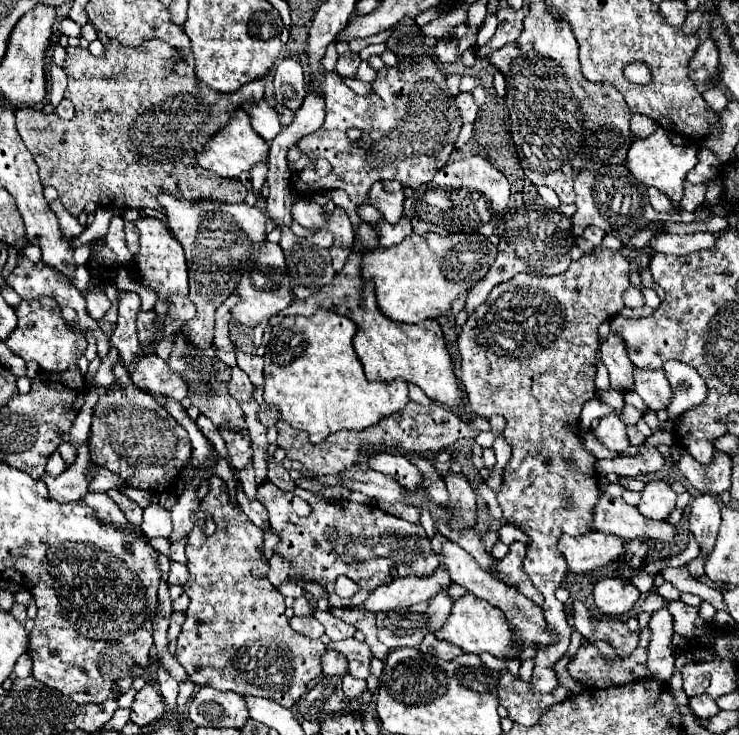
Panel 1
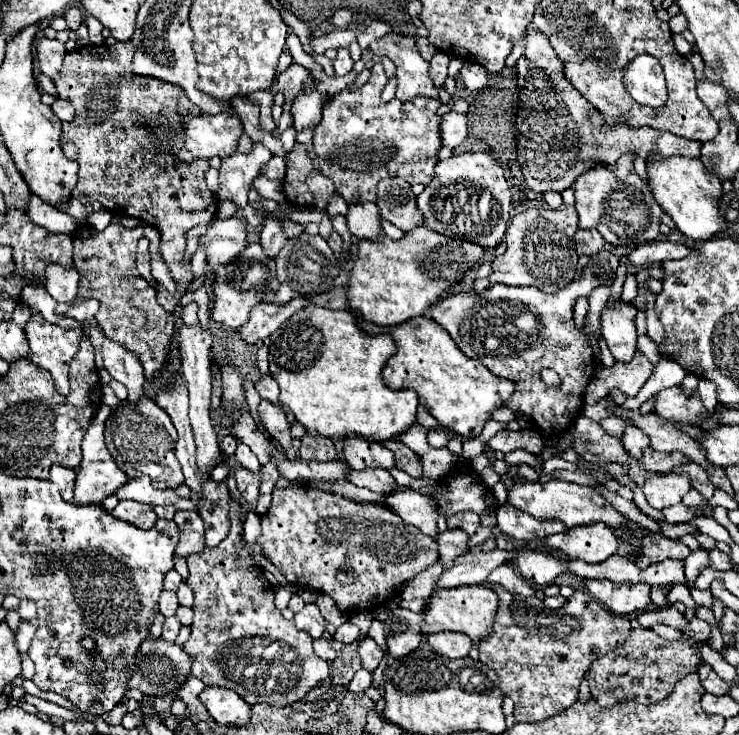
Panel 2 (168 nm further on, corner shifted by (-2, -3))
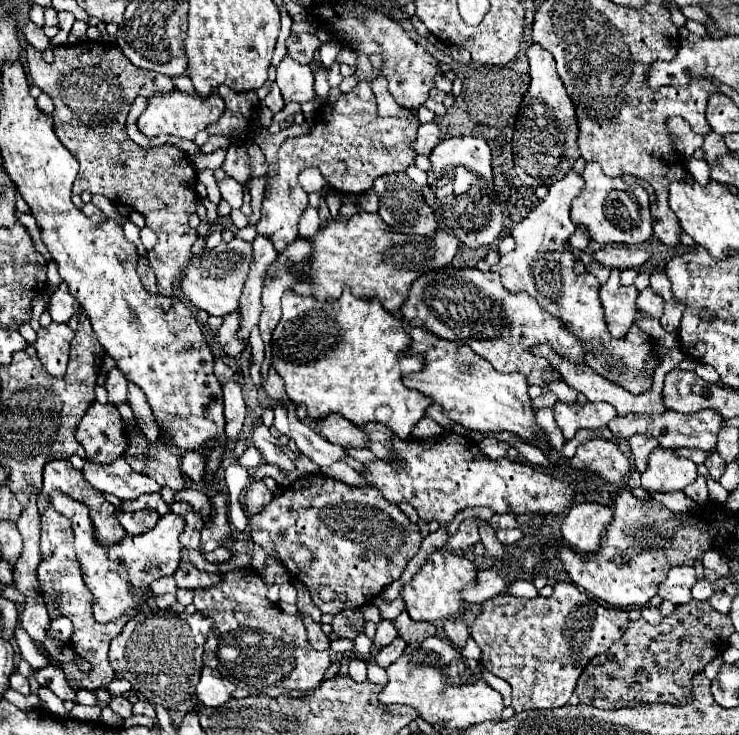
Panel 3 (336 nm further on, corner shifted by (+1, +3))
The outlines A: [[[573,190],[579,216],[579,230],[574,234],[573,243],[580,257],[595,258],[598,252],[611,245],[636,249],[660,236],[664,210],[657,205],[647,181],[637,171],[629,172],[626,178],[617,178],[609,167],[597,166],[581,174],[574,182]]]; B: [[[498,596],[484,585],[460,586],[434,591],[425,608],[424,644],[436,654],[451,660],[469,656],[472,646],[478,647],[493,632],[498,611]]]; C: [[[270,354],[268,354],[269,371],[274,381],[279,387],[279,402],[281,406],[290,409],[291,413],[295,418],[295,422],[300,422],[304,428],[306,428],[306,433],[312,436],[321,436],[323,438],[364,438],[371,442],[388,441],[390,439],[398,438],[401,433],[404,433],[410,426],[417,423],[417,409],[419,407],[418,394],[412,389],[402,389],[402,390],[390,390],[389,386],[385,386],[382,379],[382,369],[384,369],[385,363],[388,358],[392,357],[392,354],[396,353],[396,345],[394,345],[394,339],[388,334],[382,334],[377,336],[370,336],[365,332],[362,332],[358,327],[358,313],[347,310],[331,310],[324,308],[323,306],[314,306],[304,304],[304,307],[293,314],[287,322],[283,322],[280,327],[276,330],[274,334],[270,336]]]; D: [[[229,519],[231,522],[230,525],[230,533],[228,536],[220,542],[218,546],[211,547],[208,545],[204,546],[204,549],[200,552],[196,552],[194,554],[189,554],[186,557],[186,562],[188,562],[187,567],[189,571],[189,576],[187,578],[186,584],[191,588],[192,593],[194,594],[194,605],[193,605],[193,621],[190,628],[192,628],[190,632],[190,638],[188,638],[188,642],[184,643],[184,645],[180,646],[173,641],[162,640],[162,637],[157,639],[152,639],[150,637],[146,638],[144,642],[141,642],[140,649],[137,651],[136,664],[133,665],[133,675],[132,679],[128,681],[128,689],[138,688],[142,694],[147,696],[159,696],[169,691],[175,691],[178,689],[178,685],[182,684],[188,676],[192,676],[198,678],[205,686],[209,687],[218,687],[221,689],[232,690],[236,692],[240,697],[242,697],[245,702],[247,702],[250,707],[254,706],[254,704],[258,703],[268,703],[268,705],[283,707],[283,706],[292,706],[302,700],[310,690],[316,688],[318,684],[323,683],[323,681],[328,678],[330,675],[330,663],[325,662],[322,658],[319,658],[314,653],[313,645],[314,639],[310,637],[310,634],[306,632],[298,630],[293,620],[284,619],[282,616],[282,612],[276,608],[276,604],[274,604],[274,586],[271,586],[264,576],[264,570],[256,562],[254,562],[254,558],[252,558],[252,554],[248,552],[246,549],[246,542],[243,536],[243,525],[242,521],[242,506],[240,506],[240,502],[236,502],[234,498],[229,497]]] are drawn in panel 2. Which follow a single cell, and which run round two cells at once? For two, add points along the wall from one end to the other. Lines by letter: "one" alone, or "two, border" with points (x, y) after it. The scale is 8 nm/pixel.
A: two, border (579, 229), (594, 228), (608, 245)
B: two, border (425, 635), (439, 631), (456, 631), (463, 633), (473, 645)
C: one
D: two, border (183, 646), (182, 648), (190, 659), (191, 675)

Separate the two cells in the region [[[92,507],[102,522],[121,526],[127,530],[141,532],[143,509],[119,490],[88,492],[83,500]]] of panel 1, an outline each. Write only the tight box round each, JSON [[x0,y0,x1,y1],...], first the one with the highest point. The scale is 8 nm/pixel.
[[107,490,143,526],[83,492,141,532]]

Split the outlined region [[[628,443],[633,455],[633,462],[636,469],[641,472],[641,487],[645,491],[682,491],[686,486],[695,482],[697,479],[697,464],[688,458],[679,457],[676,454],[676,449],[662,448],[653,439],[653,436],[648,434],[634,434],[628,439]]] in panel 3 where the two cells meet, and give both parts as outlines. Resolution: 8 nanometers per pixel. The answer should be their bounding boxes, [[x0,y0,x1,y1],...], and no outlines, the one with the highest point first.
[[628,434,659,473],[641,446,697,491]]

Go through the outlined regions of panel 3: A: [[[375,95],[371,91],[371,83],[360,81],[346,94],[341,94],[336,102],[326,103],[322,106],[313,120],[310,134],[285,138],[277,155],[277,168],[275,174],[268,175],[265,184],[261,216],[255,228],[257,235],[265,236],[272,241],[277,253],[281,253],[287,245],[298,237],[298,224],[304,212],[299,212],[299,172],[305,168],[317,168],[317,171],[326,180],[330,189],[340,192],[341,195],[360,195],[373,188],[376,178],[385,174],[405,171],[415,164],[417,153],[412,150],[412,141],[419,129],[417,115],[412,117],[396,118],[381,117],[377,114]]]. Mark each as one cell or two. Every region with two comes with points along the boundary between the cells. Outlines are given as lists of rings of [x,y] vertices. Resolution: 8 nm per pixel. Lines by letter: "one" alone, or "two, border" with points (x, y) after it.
A: one

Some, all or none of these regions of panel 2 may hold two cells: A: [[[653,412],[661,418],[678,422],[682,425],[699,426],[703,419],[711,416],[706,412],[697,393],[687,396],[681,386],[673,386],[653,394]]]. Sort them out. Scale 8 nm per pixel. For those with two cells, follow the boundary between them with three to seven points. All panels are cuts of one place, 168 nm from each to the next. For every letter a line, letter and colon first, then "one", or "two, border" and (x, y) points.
A: one

